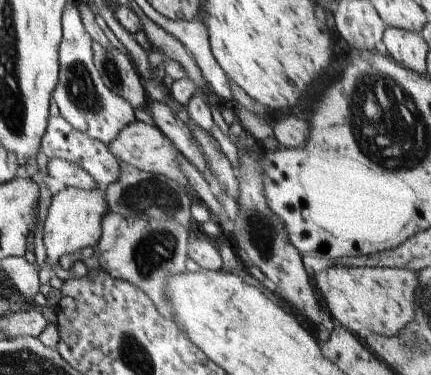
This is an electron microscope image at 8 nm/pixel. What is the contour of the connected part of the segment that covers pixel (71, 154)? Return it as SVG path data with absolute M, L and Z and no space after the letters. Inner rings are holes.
M62 115L49 116L45 133L41 139L41 148L50 160L59 158L81 166L101 188L105 189L108 184L119 179L119 162L110 152L109 146L76 130L69 122L66 122L65 118L62 118Z

